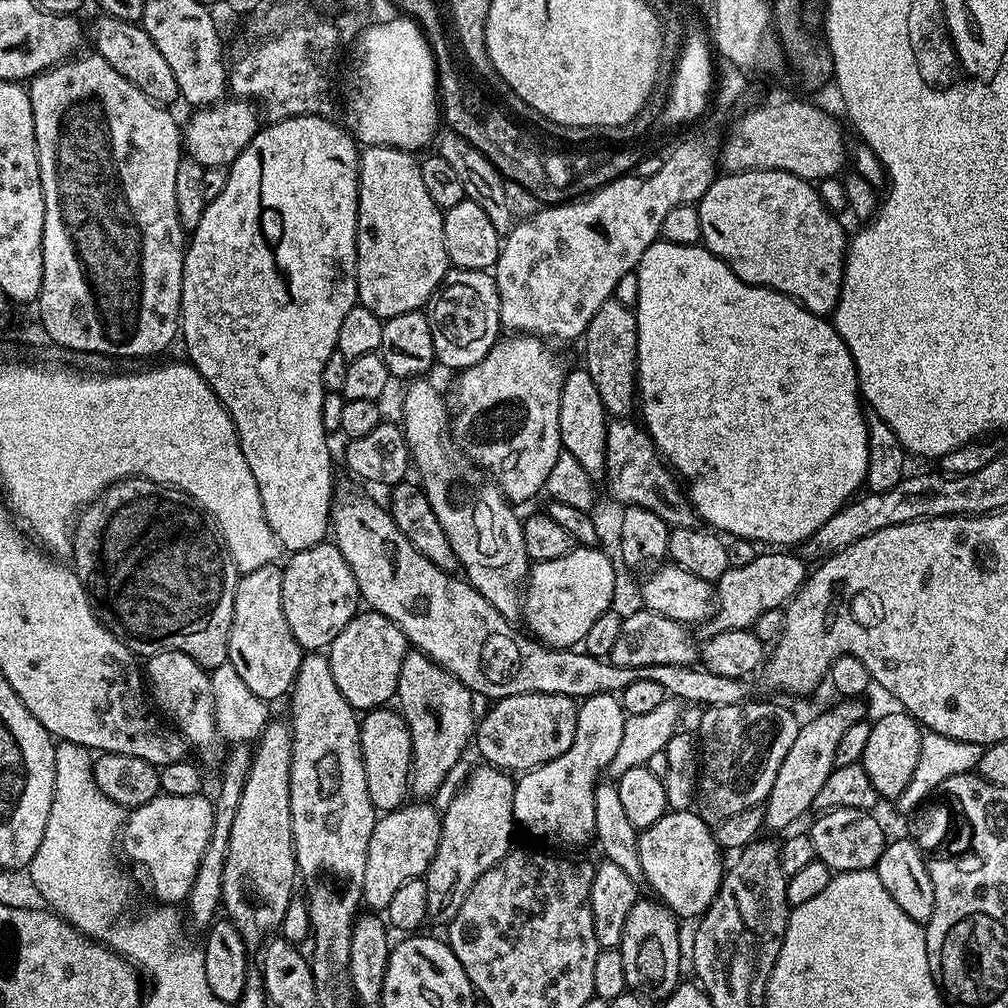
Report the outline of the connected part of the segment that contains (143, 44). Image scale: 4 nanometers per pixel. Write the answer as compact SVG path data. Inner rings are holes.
M100 14L97 17L92 28L96 31L95 51L99 56L106 58L106 62L110 62L110 66L114 66L114 70L118 70L122 78L134 82L134 86L138 86L138 90L142 90L142 94L146 94L146 98L150 98L155 104L172 106L172 103L179 101L178 81L146 30L139 23L128 24L113 16Z

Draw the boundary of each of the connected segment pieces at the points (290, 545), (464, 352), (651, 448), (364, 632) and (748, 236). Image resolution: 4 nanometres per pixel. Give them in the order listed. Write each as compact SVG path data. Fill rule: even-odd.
M324 114L319 116L291 116L285 120L277 120L269 123L267 125L269 128L261 127L257 131L256 137L246 146L246 150L242 150L242 154L238 154L238 158L228 168L226 187L222 189L222 194L218 194L218 198L214 198L205 203L202 222L198 222L198 226L191 229L190 239L187 241L184 250L179 335L182 337L182 340L184 336L184 348L188 351L188 356L186 356L187 363L196 368L198 374L202 374L202 378L210 386L210 390L214 390L214 394L224 403L224 408L230 414L230 418L234 422L236 433L240 439L242 454L246 458L246 466L250 466L250 474L254 474L254 482L258 482L258 494L262 498L262 510L266 514L266 522L270 522L270 530L274 530L274 538L279 542L281 549L288 554L301 552L302 550L310 550L310 546L325 543L326 537L330 532L329 516L331 514L334 479L332 480L332 452L328 449L327 442L324 441L326 439L326 433L322 426L322 398L325 393L323 370L325 369L326 360L336 350L338 330L342 327L342 318L346 318L346 314L350 314L350 310L357 307L358 304L356 294L356 215L358 214L358 182L360 181L361 149L358 147L357 141L354 139L352 133L348 131L347 127L341 126L339 123L336 125L334 121L328 119L332 118Z
M452 268L428 299L426 315L434 338L436 359L442 365L463 370L482 362L489 350L501 339L500 295L491 271Z
M609 419L605 454L604 481L606 480L611 496L622 502L621 505L637 504L654 510L654 514L658 514L658 518L665 520L672 528L693 527L694 509L681 481L656 449L656 443L635 419Z
M371 610L357 611L356 617L334 638L326 655L334 682L342 690L342 698L357 710L371 710L389 703L396 695L398 670L402 670L402 658L410 645L402 630L383 614Z
M782 170L720 174L698 201L698 207L702 218L703 247L719 260L725 260L738 278L760 288L773 288L798 301L815 316L827 317L835 312L849 237L844 236L843 226L836 221L839 219L822 202L815 183Z

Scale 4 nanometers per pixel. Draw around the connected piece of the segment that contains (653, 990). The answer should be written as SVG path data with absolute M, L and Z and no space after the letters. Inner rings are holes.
M637 899L634 910L626 914L619 949L626 969L629 989L649 1002L663 1002L681 983L680 924L681 921L659 899Z

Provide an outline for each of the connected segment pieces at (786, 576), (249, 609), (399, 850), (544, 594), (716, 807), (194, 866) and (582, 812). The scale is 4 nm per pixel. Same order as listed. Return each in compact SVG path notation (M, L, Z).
M764 550L747 566L730 566L726 574L722 574L722 578L715 581L718 607L710 619L699 625L698 632L701 632L701 637L722 634L726 630L751 629L756 620L766 614L766 610L784 608L806 579L803 564L805 561L799 555L791 556L788 552L791 551Z
M273 562L258 566L258 570L245 572L237 579L228 643L228 663L234 666L234 670L238 670L242 682L246 682L246 686L250 686L258 698L269 702L291 693L298 666L305 657L282 610L283 577L281 565Z
M408 802L393 812L383 813L370 834L370 850L366 850L366 878L363 903L369 909L387 909L390 898L398 894L406 882L423 877L440 845L441 813L428 802Z
M576 546L566 554L562 554L562 558L550 558L542 560L531 565L526 581L526 591L522 596L522 620L528 623L527 631L531 633L536 640L550 649L575 649L577 645L584 641L586 633L590 630L590 626L594 626L597 618L602 618L602 614L609 611L613 607L612 599L616 596L616 568L612 565L612 560L604 552L599 552L596 546Z
M745 702L734 705L716 705L703 709L698 731L698 756L702 763L698 768L696 799L694 808L703 820L719 822L738 814L738 810L763 805L774 786L779 766L786 752L797 737L801 721L788 708L780 704L752 704Z
M161 794L127 813L122 829L123 855L125 852L134 863L141 864L148 871L148 880L157 901L173 906L187 901L216 817L213 801L206 797L201 794L174 798Z
M611 692L594 693L579 701L576 709L574 742L566 754L554 758L537 768L531 768L516 780L514 790L514 821L524 832L540 840L553 840L556 844L584 844L596 834L594 826L594 790L601 779L600 771L611 765L622 738L622 726L626 719L624 707Z

